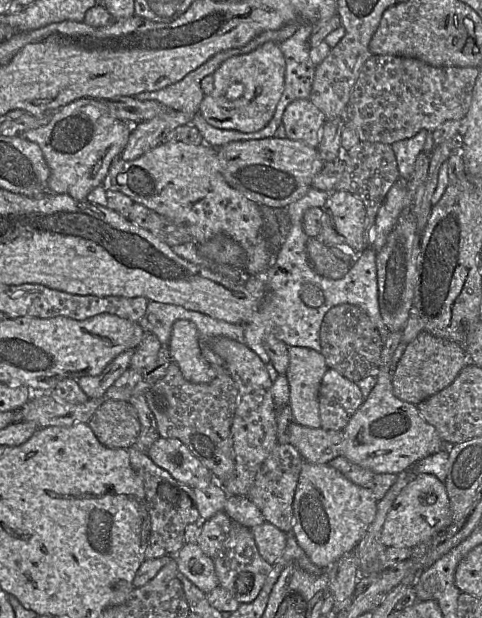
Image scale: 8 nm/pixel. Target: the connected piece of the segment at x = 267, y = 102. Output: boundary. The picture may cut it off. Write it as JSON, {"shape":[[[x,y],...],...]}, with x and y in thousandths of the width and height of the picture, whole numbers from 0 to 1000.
{"shape":[[[556,66],[531,81],[467,97],[442,118],[444,144],[423,155],[413,183],[442,206],[525,215],[564,193],[591,136],[593,100],[579,71]]]}

